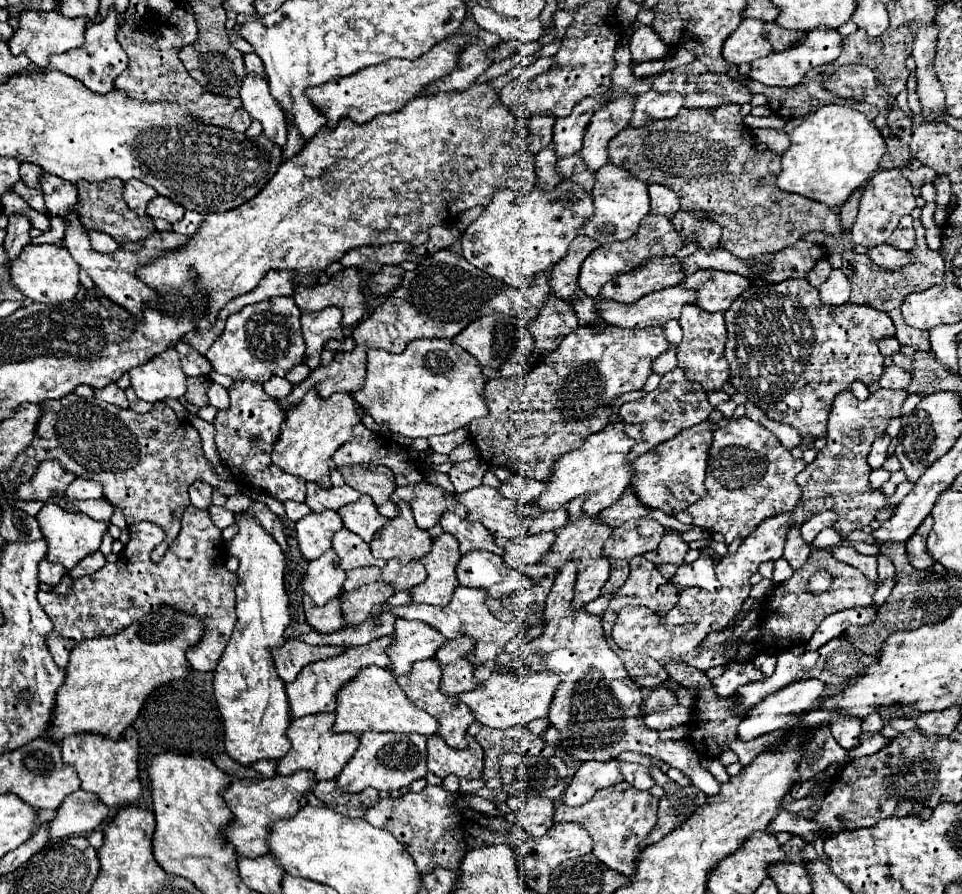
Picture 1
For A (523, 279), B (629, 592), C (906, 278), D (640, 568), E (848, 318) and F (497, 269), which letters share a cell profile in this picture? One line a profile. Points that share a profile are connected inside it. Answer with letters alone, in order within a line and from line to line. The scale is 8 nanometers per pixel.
A F
B D
C
E

